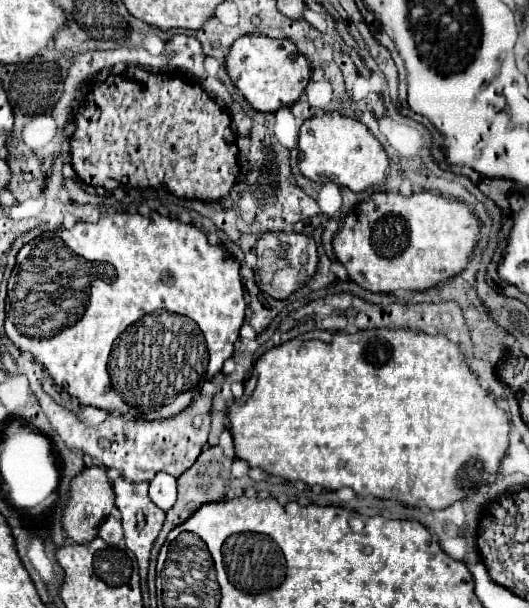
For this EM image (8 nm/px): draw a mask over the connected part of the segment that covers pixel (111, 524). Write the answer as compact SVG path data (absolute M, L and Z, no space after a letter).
M110 514L108 520L104 520L104 522L100 524L100 528L98 528L98 536L100 536L104 542L112 544L112 546L116 546L116 544L124 538L122 522L120 522L118 514Z

